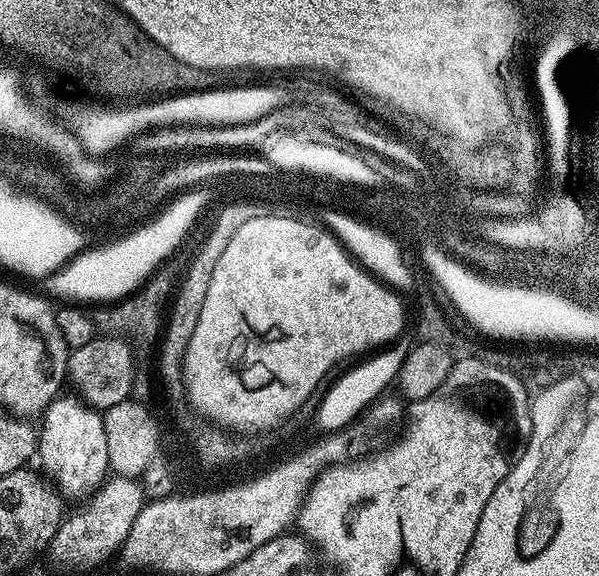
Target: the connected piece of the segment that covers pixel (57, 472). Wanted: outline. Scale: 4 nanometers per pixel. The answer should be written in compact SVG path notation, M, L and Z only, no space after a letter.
M60 394L55 401L41 413L41 421L37 428L37 460L40 460L42 471L54 482L64 497L79 496L86 498L108 479L109 450L105 446L105 422L103 412L96 410L78 395Z

